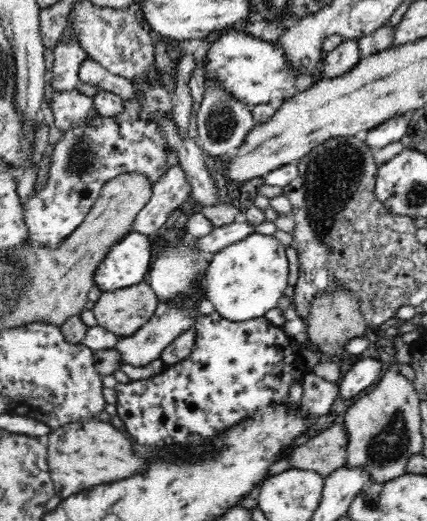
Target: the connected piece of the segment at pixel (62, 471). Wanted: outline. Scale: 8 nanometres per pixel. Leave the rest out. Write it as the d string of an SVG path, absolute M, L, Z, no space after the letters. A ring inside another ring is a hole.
M98 418L71 422L53 429L49 435L46 463L55 494L65 499L92 486L122 480L136 472L142 472L146 468L146 462L132 451L132 442L133 438L127 432L120 432L111 423Z

